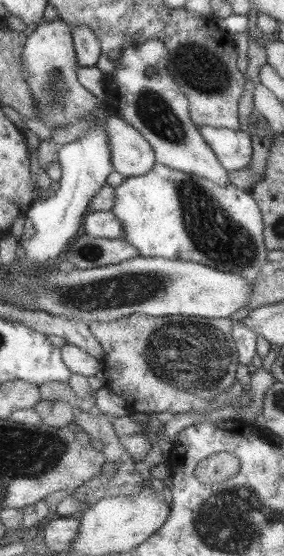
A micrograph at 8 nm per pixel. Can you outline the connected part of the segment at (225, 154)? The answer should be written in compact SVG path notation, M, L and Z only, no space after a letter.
M207 125L198 126L198 131L227 172L250 164L252 142L249 133Z

